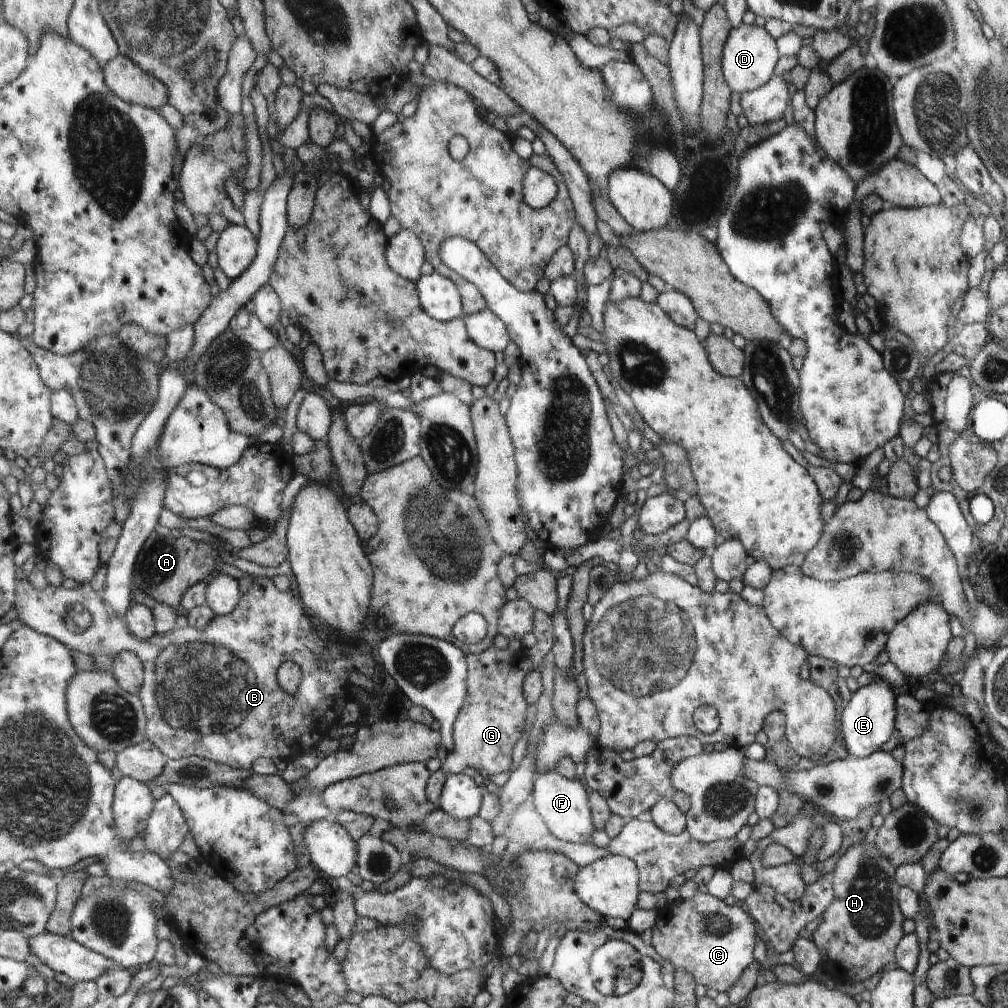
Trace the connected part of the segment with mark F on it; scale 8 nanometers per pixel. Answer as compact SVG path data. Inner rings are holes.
M556 770L537 772L532 793L536 812L542 818L546 829L552 836L568 843L592 843L593 826L592 808L589 807L589 793L581 778L568 780Z

